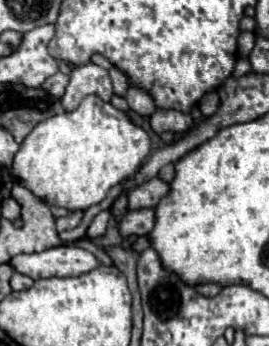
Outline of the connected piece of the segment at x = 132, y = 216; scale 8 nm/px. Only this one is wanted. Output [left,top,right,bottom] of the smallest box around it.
[120,208,156,236]

